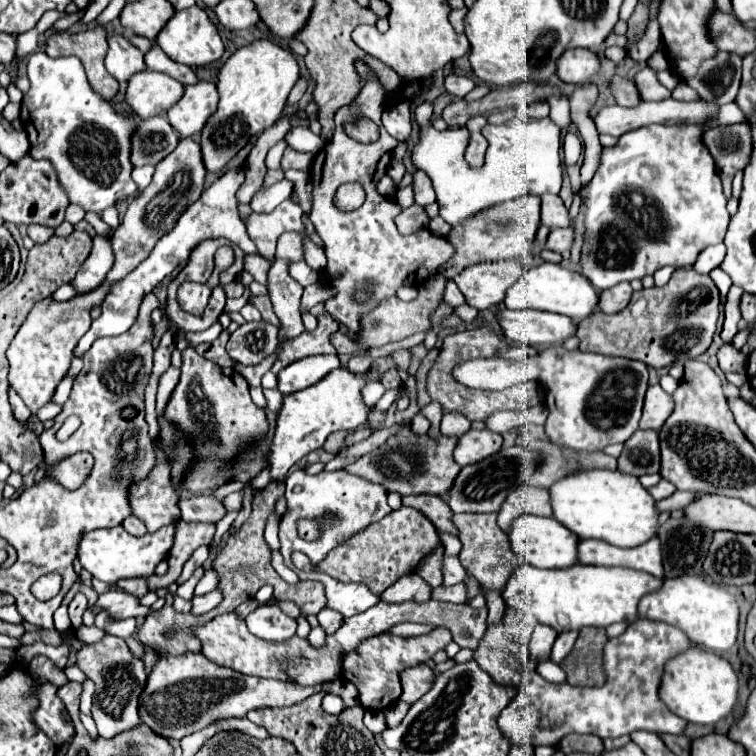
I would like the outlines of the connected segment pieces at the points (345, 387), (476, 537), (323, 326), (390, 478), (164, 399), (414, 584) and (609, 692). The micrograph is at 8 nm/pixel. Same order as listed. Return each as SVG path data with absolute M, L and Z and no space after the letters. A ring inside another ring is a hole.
M339 366L329 376L325 376L325 380L319 380L317 384L313 384L313 388L287 394L283 398L283 408L279 410L277 430L275 430L271 456L269 456L271 478L275 482L283 482L287 470L295 462L299 462L303 456L307 456L311 450L321 448L325 438L331 432L349 430L363 424L371 412L371 406L363 402L361 390L365 388L367 382L373 382L373 380L379 380L379 372L375 368L369 368L365 374L355 374L347 370L347 366Z
M463 512L463 514L453 514L453 522L455 522L457 530L459 530L459 540L463 544L463 550L459 554L461 566L465 566L467 572L471 574L471 578L467 580L469 598L473 598L479 592L483 592L483 594L487 594L487 592L501 594L507 580L509 580L509 576L521 564L521 558L513 556L513 552L509 548L507 534L497 526L497 514L495 512L489 512L489 514ZM479 584L481 584L481 588L479 588Z
M329 314L319 316L319 326L315 332L303 332L293 340L287 340L281 348L281 354L277 362L273 364L271 372L279 372L291 362L305 358L305 356L317 356L317 354L335 354L335 348L331 344L331 334L339 330L339 322L335 322Z
M403 428L397 434L393 434L383 446L377 450L361 456L355 464L347 466L347 470L355 476L363 476L367 480L377 480L385 482L387 490L395 490L401 496L409 494L437 494L437 496L447 496L457 472L461 466L455 464L453 460L453 448L457 440L455 438L445 438L441 436L439 442L429 440L427 436L417 438L411 428Z
M169 368L161 378L159 378L159 390L157 390L157 420L161 422L161 416L165 414L165 404L169 402L169 396L173 394L173 388L177 386L179 380L179 370Z
M405 574L381 594L381 600L385 602L425 602L425 600L431 600L431 592L433 588L425 584L417 574Z
M637 620L621 636L611 638L605 644L603 668L607 682L601 688L579 688L563 684L551 684L537 672L525 672L523 686L515 700L527 700L527 716L521 718L521 710L511 710L511 704L499 716L501 732L513 744L547 744L555 746L565 734L595 734L599 738L617 738L635 730L651 730L657 734L683 734L687 720L673 716L663 700L659 700L659 686L665 670L665 662L679 652L691 648L689 638L675 626L655 620Z

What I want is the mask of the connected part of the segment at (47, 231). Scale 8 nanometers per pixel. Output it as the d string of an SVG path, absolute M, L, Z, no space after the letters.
M33 224L29 226L29 236L35 240L35 244L43 244L45 240L49 240L53 236L53 228L45 228L43 224Z

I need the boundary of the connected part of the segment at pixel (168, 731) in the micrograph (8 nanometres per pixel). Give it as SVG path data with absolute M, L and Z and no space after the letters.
M201 652L183 654L183 656L159 656L153 672L147 678L147 686L139 696L139 716L157 734L171 740L173 738L181 740L183 736L197 732L215 720L243 718L249 710L255 708L293 706L317 692L339 694L339 690L333 688L333 682L299 688L299 686L287 686L279 680L245 676L241 672L205 660Z

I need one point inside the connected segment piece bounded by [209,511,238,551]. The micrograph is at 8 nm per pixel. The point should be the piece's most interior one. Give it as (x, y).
(223, 526)

